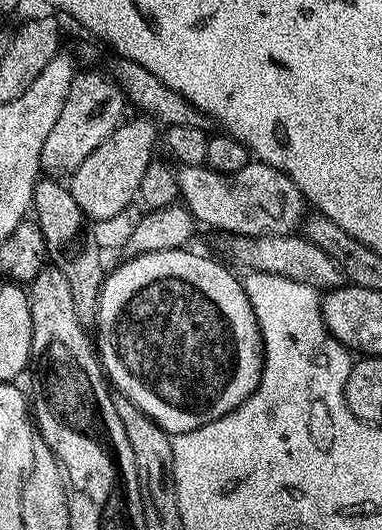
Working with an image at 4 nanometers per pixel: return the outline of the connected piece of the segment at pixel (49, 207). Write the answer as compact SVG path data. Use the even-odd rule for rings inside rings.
M41 179L36 182L32 192L32 209L36 225L44 236L47 260L60 269L70 283L70 292L74 295L74 311L78 311L81 325L95 326L96 308L106 268L100 258L100 249L96 246L96 237L88 230L89 217L84 214L82 207L78 207L78 203L74 203L71 188L60 179Z

